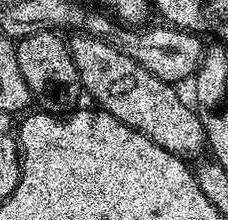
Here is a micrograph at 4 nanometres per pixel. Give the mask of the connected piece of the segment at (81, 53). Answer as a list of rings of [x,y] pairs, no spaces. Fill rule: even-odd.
[[[73,33],[67,39],[69,52],[81,78],[86,96],[94,99],[96,106],[131,129],[141,131],[155,145],[167,153],[192,160],[192,155],[206,150],[205,130],[192,106],[177,96],[178,88],[137,64],[128,50],[120,51],[117,45],[86,33]]]

